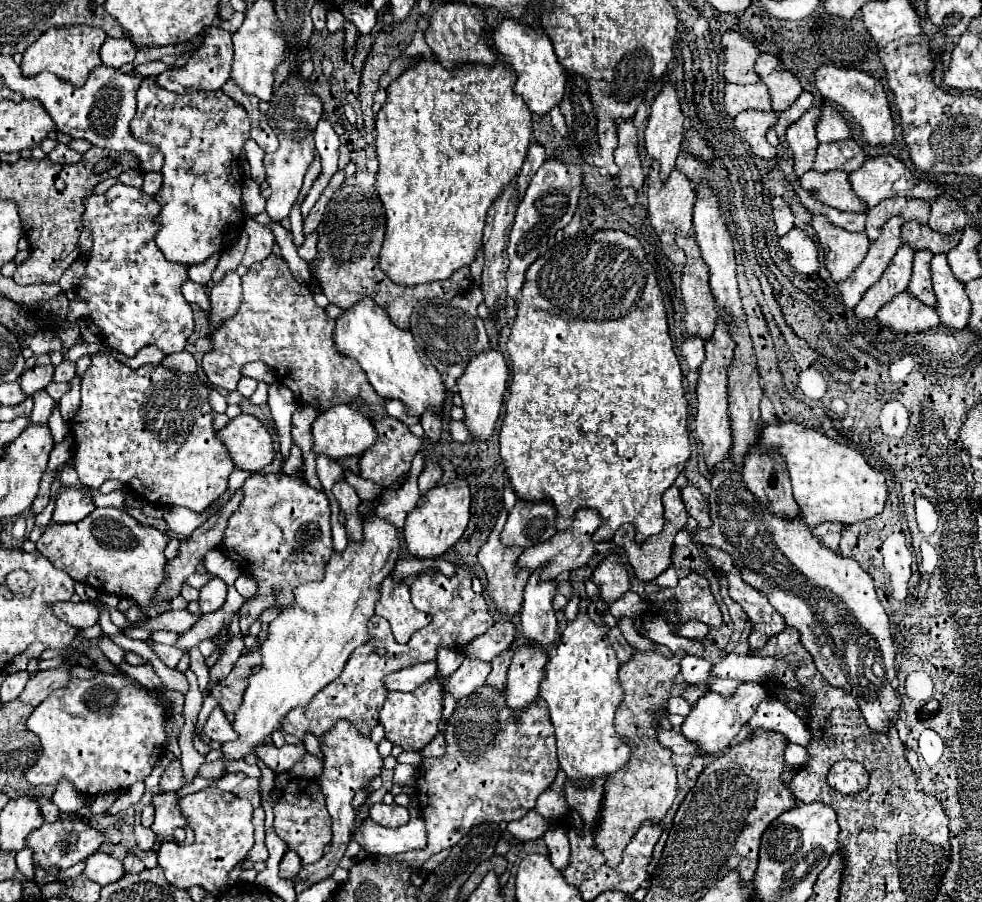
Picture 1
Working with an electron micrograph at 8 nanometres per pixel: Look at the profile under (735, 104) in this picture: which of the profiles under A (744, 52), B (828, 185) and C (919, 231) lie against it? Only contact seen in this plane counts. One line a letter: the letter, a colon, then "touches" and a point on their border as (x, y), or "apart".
A: touches (742, 83)
B: apart
C: apart

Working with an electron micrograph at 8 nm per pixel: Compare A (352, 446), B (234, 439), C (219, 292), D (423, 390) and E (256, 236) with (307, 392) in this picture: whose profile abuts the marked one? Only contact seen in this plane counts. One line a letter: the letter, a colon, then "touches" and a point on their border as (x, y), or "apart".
A: touches (361, 414)
B: apart
C: touches (239, 305)
D: touches (356, 363)
E: touches (260, 260)

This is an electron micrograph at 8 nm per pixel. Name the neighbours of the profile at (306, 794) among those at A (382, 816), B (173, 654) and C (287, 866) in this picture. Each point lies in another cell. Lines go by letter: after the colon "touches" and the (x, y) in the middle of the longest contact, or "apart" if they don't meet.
A: apart
B: apart
C: touches (297, 855)

